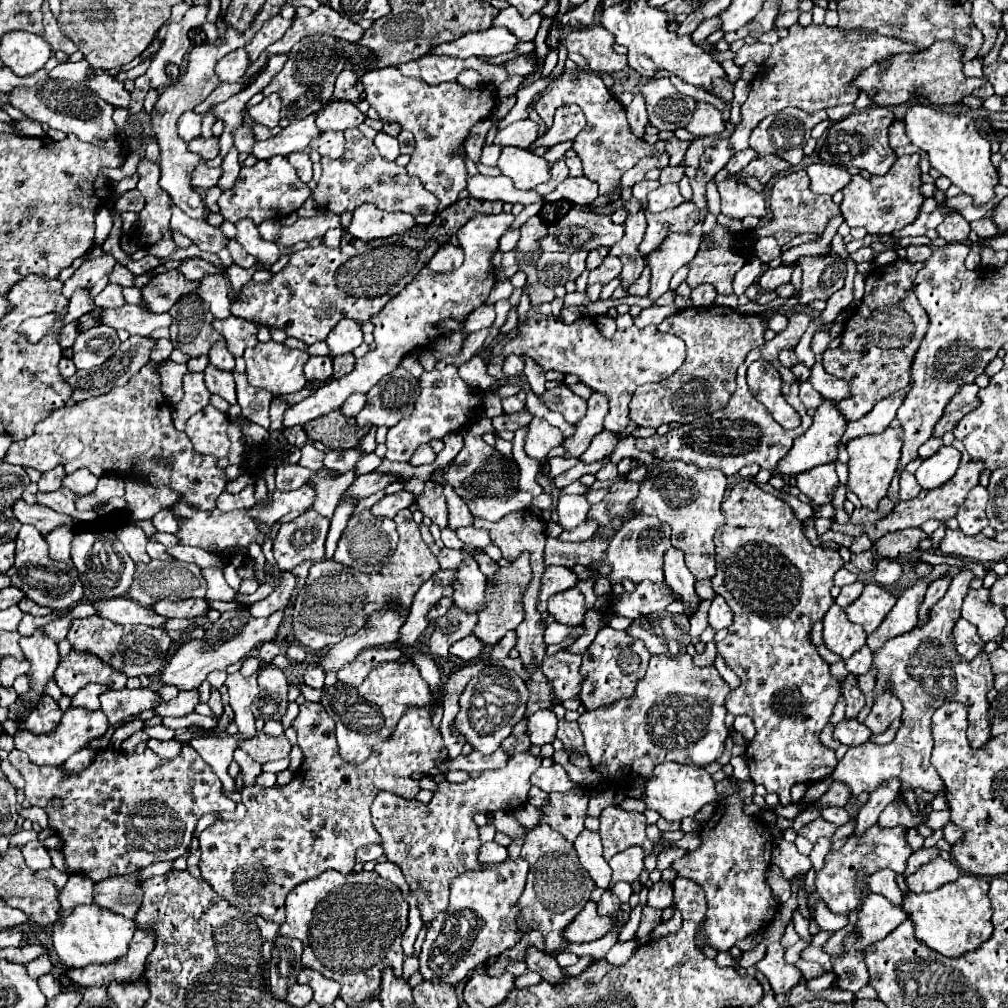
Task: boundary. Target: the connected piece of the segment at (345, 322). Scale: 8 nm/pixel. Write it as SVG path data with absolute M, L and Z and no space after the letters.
M342 319L330 331L326 343L328 343L330 351L332 351L332 357L338 357L338 355L354 351L362 343L362 329L360 329L358 321L354 321L354 319Z

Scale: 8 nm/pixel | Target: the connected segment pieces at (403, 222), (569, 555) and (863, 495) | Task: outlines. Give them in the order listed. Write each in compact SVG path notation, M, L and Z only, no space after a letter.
M362 205L354 211L348 231L362 241L372 241L402 235L414 225L416 219L408 213L384 213L374 205Z
M610 533L610 537L602 537L602 541L590 541L588 539L588 541L582 541L582 543L566 543L566 541L548 537L546 551L544 551L544 561L546 561L546 565L566 565L566 567L584 565L584 567L590 567L590 561L600 561L606 555L610 539L612 539L612 533Z
M888 427L884 433L878 435L862 435L856 437L846 445L850 461L848 461L848 489L858 495L860 503L868 509L876 511L880 499L888 493L890 481L896 473L898 461L900 461L900 449L902 449L902 429Z

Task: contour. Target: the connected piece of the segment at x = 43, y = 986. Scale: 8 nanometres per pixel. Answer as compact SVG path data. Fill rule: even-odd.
M52 973L40 975L40 977L38 977L38 985L40 985L40 991L42 991L48 999L54 997L56 993L60 993L60 983L54 979Z

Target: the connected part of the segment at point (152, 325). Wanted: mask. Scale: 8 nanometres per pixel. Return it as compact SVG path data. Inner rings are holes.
M124 305L120 309L102 309L100 323L112 329L124 329L130 335L150 335L158 327L168 327L172 317L168 313L150 313L140 305Z

